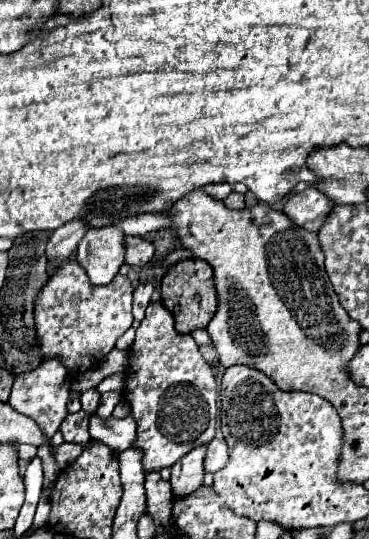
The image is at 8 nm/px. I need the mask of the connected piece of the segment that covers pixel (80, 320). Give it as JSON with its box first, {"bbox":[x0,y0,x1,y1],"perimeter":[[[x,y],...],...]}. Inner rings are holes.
{"bbox":[35,262,133,376],"perimeter":[[[67,262],[55,270],[35,304],[37,338],[43,358],[61,356],[61,362],[73,376],[97,366],[113,348],[117,338],[131,328],[133,286],[127,276],[115,276],[107,286],[93,286],[77,262]]]}

